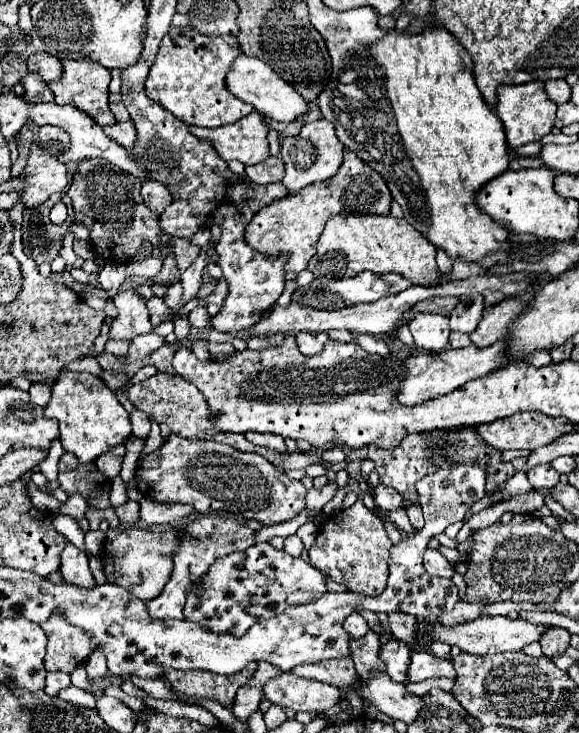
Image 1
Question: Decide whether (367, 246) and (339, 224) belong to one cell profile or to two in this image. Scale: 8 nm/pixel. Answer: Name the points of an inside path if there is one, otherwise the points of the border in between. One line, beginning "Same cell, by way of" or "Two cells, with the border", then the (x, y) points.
Same cell, by way of (350, 241)

